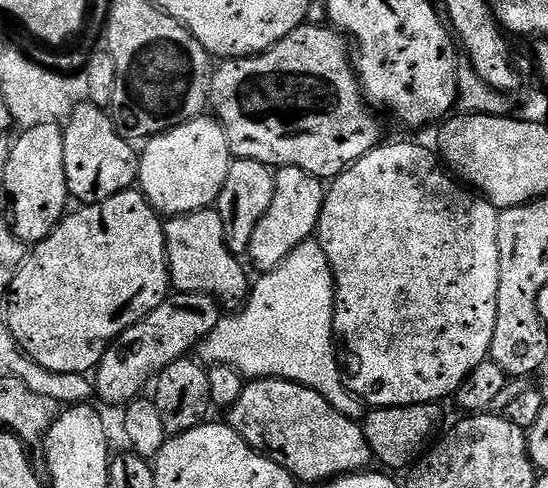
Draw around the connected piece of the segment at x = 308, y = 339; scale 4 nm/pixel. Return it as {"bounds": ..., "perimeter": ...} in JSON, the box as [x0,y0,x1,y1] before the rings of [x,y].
{"bounds":[200,237,367,420],"perimeter":[[[311,237],[303,241],[299,247],[292,249],[292,253],[279,267],[265,272],[259,279],[262,280],[260,280],[259,283],[257,280],[257,282],[251,286],[249,296],[241,308],[235,310],[233,313],[227,314],[216,325],[216,329],[212,329],[212,333],[208,333],[208,337],[204,340],[200,348],[201,362],[206,365],[223,363],[239,371],[247,380],[287,379],[293,383],[304,385],[308,389],[316,389],[316,393],[320,393],[320,397],[324,397],[324,401],[328,401],[328,405],[332,405],[332,409],[340,409],[340,413],[344,413],[344,417],[348,417],[349,419],[361,420],[363,416],[367,414],[367,404],[363,402],[353,390],[348,389],[347,380],[346,383],[342,380],[342,371],[338,368],[337,357],[334,356],[334,343],[336,344],[336,332],[334,329],[334,274],[328,265],[328,257],[324,257],[324,249],[318,243],[317,238]]]}

